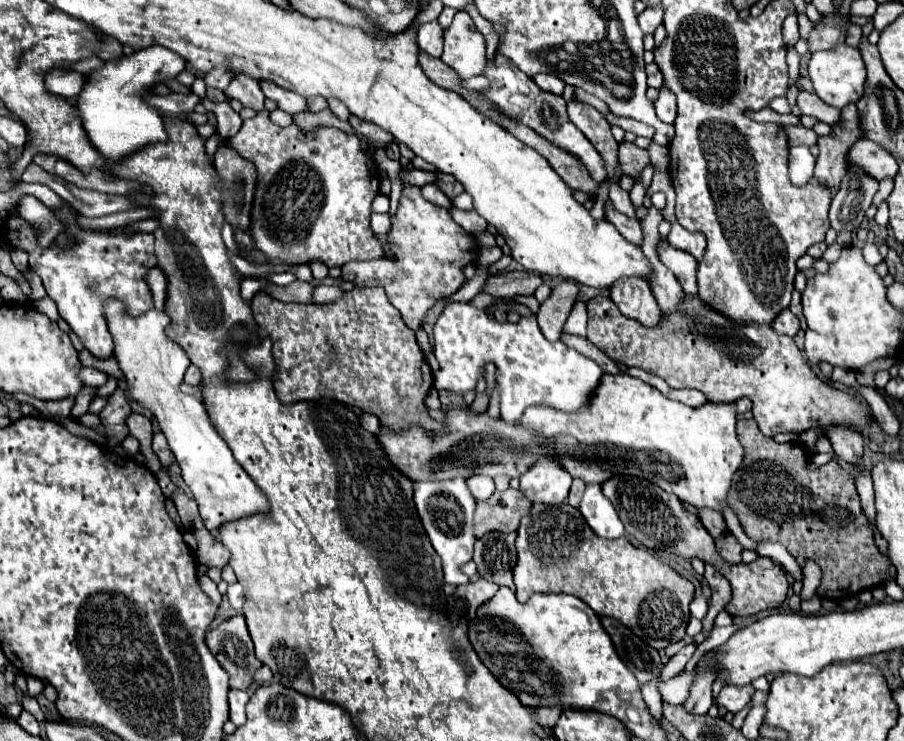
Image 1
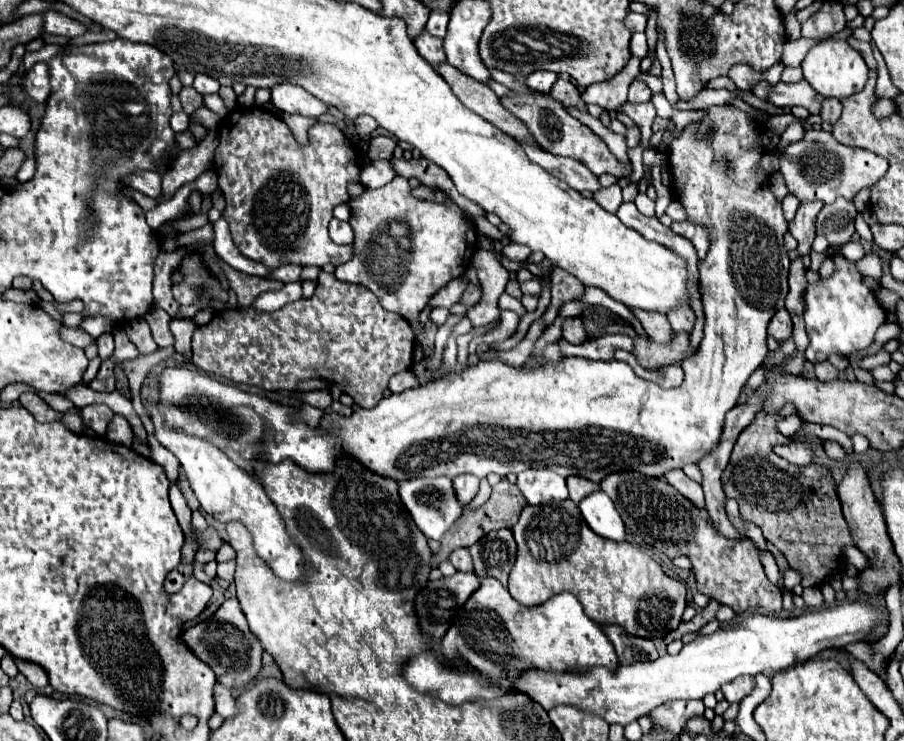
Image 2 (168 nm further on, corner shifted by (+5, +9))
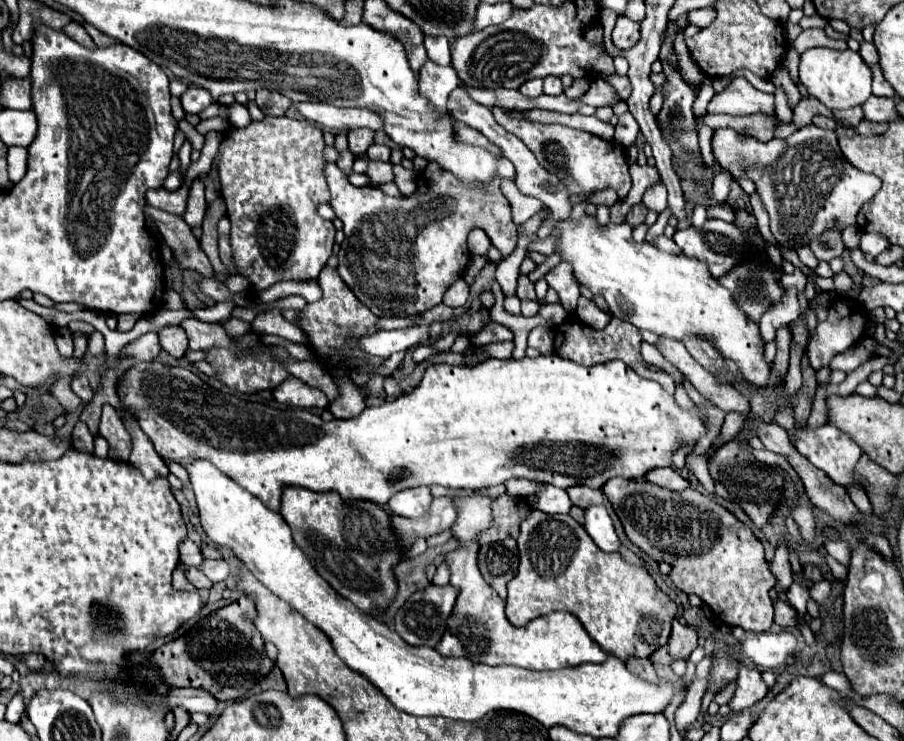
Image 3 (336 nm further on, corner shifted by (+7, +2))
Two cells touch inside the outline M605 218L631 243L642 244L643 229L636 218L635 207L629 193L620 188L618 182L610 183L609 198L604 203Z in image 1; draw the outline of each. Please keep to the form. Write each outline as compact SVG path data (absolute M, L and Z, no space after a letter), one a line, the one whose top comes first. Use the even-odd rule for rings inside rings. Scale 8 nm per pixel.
M618 182L610 183L609 198L619 213L627 215L630 219L637 219L629 193L621 189Z
M610 198L606 199L604 203L605 218L616 226L616 229L626 240L630 240L631 243L642 244L643 229L641 221L638 219L630 219L627 215L619 213L614 204L610 202Z

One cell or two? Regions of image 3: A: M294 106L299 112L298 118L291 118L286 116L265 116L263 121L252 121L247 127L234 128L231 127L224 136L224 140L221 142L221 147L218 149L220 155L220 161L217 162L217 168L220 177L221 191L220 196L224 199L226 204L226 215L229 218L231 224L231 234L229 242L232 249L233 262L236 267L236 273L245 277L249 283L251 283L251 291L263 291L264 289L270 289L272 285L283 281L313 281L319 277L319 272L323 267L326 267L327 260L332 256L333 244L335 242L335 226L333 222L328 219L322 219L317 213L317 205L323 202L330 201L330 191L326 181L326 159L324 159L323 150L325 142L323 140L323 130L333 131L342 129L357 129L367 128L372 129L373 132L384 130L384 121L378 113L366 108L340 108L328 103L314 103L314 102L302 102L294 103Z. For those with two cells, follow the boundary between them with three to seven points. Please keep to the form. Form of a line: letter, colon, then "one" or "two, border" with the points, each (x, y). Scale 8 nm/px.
A: two, border (300, 117), (319, 125), (323, 129)

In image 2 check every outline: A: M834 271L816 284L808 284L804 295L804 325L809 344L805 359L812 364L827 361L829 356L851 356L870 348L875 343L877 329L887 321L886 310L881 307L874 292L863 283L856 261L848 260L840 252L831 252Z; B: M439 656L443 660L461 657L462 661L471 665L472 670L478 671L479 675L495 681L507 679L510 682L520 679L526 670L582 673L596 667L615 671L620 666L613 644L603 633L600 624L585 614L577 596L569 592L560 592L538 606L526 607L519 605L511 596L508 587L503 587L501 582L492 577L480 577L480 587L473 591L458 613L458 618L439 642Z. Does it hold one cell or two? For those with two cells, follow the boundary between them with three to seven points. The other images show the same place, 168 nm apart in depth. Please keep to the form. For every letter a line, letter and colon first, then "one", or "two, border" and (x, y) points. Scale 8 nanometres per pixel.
A: one
B: one

